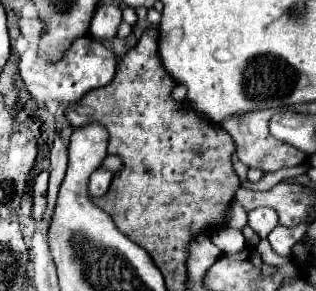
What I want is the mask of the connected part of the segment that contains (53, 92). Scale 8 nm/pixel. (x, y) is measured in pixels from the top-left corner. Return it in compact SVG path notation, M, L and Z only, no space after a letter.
M20 18L20 32L28 40L28 50L20 56L20 76L30 92L30 96L40 104L46 106L48 102L74 102L80 100L86 92L92 88L106 86L116 72L116 58L110 48L106 48L100 40L92 36L82 36L80 40L74 40L70 50L64 54L64 58L52 66L44 66L38 58L38 42L42 36L42 20L38 18Z

